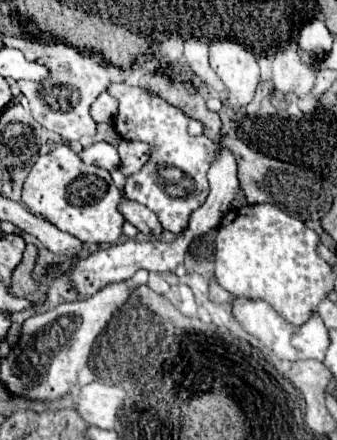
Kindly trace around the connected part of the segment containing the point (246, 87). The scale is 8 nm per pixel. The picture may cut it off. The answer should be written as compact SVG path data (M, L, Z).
M220 39L220 41L210 43L210 67L218 73L218 77L224 81L224 85L228 89L228 97L224 101L226 111L220 111L218 115L220 115L220 121L222 121L220 135L230 137L236 131L238 109L242 105L248 105L254 99L254 91L256 91L256 85L260 81L260 67L258 67L256 55L250 49L246 49L242 43L236 43L232 39Z

